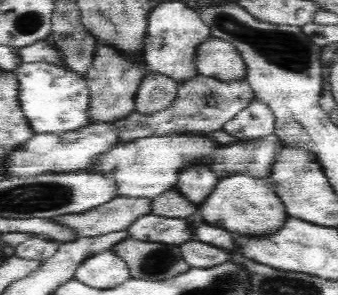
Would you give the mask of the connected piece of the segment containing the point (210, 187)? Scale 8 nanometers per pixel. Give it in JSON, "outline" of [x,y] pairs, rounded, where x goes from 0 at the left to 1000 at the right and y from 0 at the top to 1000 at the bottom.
{"outline":[[[562,563],[538,576],[538,603],[521,644],[568,695],[604,692],[621,671],[633,641],[651,624],[645,600],[624,573],[604,563]]]}

